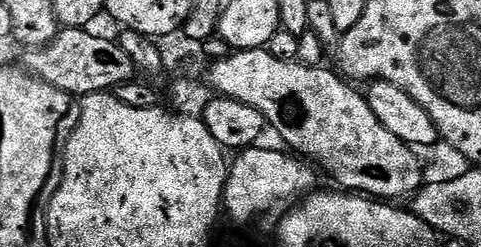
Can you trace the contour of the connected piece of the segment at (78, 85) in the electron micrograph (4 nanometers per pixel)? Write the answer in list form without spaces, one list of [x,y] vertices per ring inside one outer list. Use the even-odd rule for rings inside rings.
[[[67,27],[59,30],[57,37],[47,47],[35,47],[27,50],[26,55],[20,60],[21,66],[38,79],[43,79],[48,85],[66,91],[75,97],[100,93],[101,91],[113,92],[122,83],[131,82],[135,78],[136,68],[128,53],[124,51],[118,41],[113,38],[101,39],[93,35],[93,30],[80,27]]]

